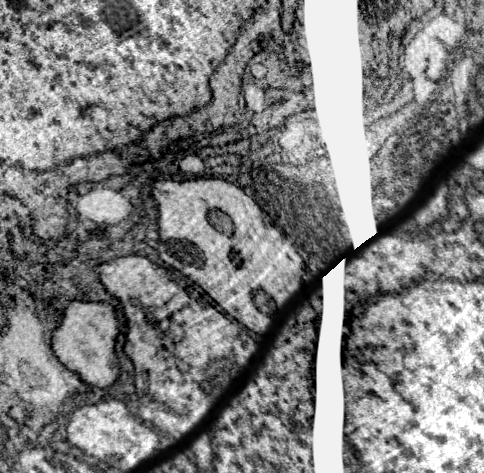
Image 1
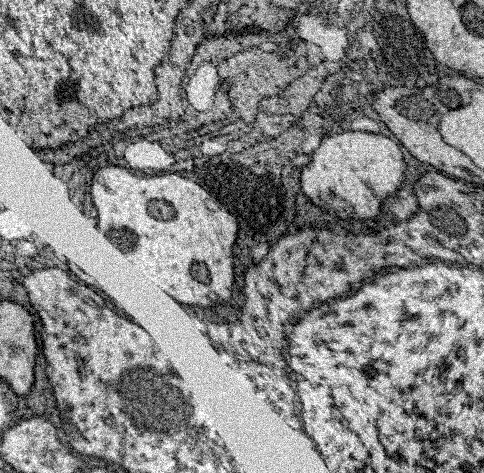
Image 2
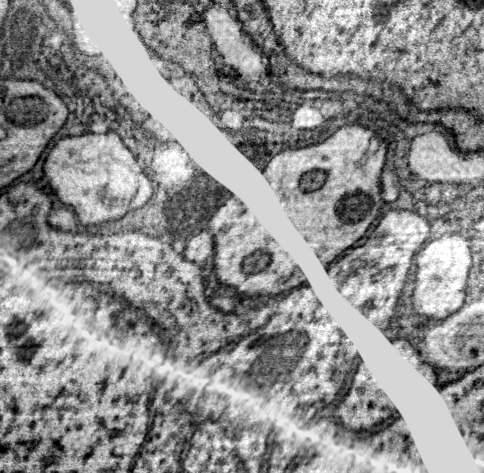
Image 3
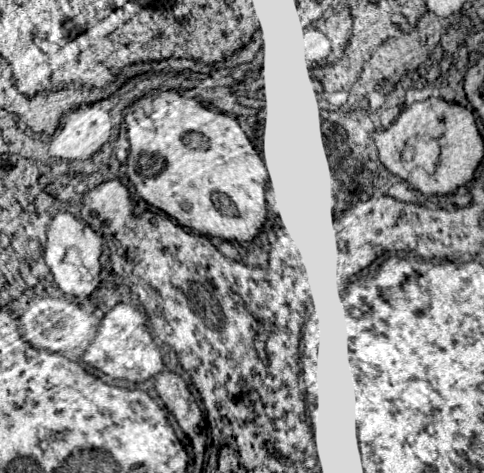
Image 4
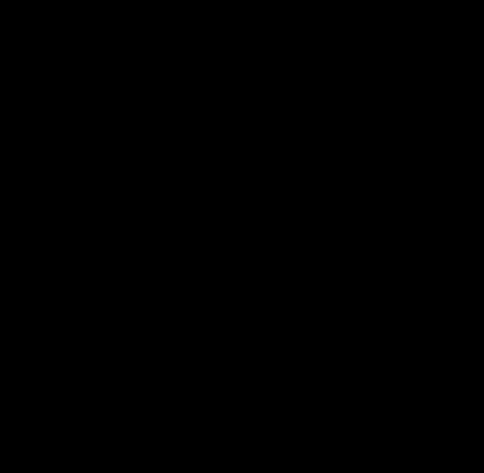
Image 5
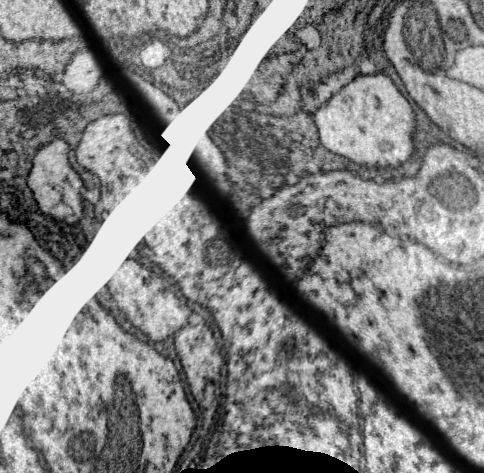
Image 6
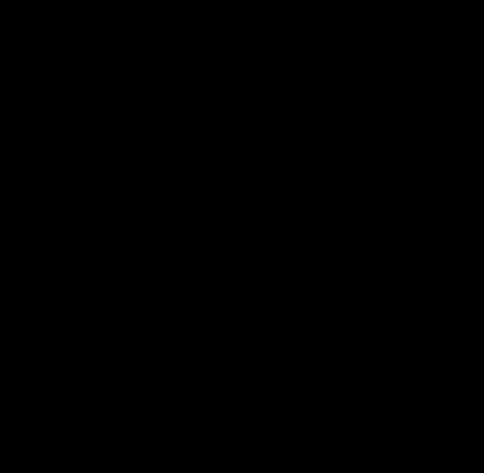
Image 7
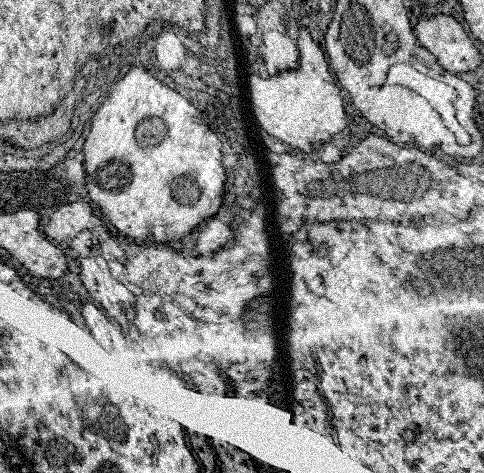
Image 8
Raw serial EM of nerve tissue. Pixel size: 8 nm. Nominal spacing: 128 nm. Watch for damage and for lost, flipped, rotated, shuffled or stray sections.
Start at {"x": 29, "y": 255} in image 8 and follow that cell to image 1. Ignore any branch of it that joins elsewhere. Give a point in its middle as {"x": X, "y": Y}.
{"x": 86, "y": 339}

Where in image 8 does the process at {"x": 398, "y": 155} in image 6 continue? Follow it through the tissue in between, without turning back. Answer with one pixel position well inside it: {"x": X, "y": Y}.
{"x": 307, "y": 103}

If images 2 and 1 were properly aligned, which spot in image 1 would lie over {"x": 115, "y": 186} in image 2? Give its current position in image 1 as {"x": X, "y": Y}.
{"x": 166, "y": 189}

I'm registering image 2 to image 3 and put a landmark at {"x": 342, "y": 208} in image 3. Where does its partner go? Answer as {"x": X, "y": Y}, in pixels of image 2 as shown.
{"x": 128, "y": 231}

